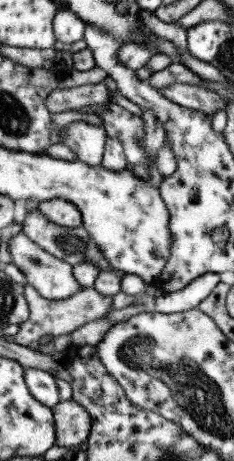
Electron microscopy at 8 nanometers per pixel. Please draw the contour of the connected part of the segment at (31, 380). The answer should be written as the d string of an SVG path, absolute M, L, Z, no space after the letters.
M29 367L24 369L24 381L34 399L42 405L53 408L61 401L57 387L57 378L46 370Z

